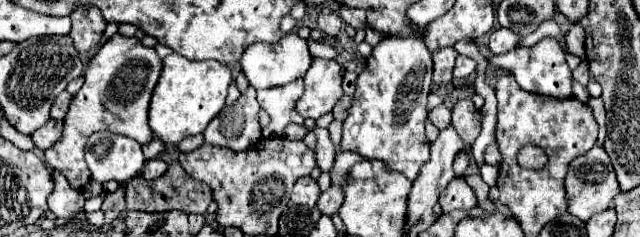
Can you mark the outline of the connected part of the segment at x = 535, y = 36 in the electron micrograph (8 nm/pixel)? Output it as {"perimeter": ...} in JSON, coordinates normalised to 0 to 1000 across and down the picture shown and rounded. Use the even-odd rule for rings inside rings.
{"perimeter":[[[861,72],[861,80],[855,80],[855,97],[845,97],[839,131],[833,131],[830,148],[823,148],[823,156],[814,173],[814,190],[830,198],[830,190],[836,190],[839,173],[845,173],[848,156],[867,156],[867,165],[877,181],[880,215],[886,215],[886,207],[883,207],[883,148],[880,148],[880,131],[873,122],[873,105],[867,97],[867,80],[864,80],[864,72]]]}

